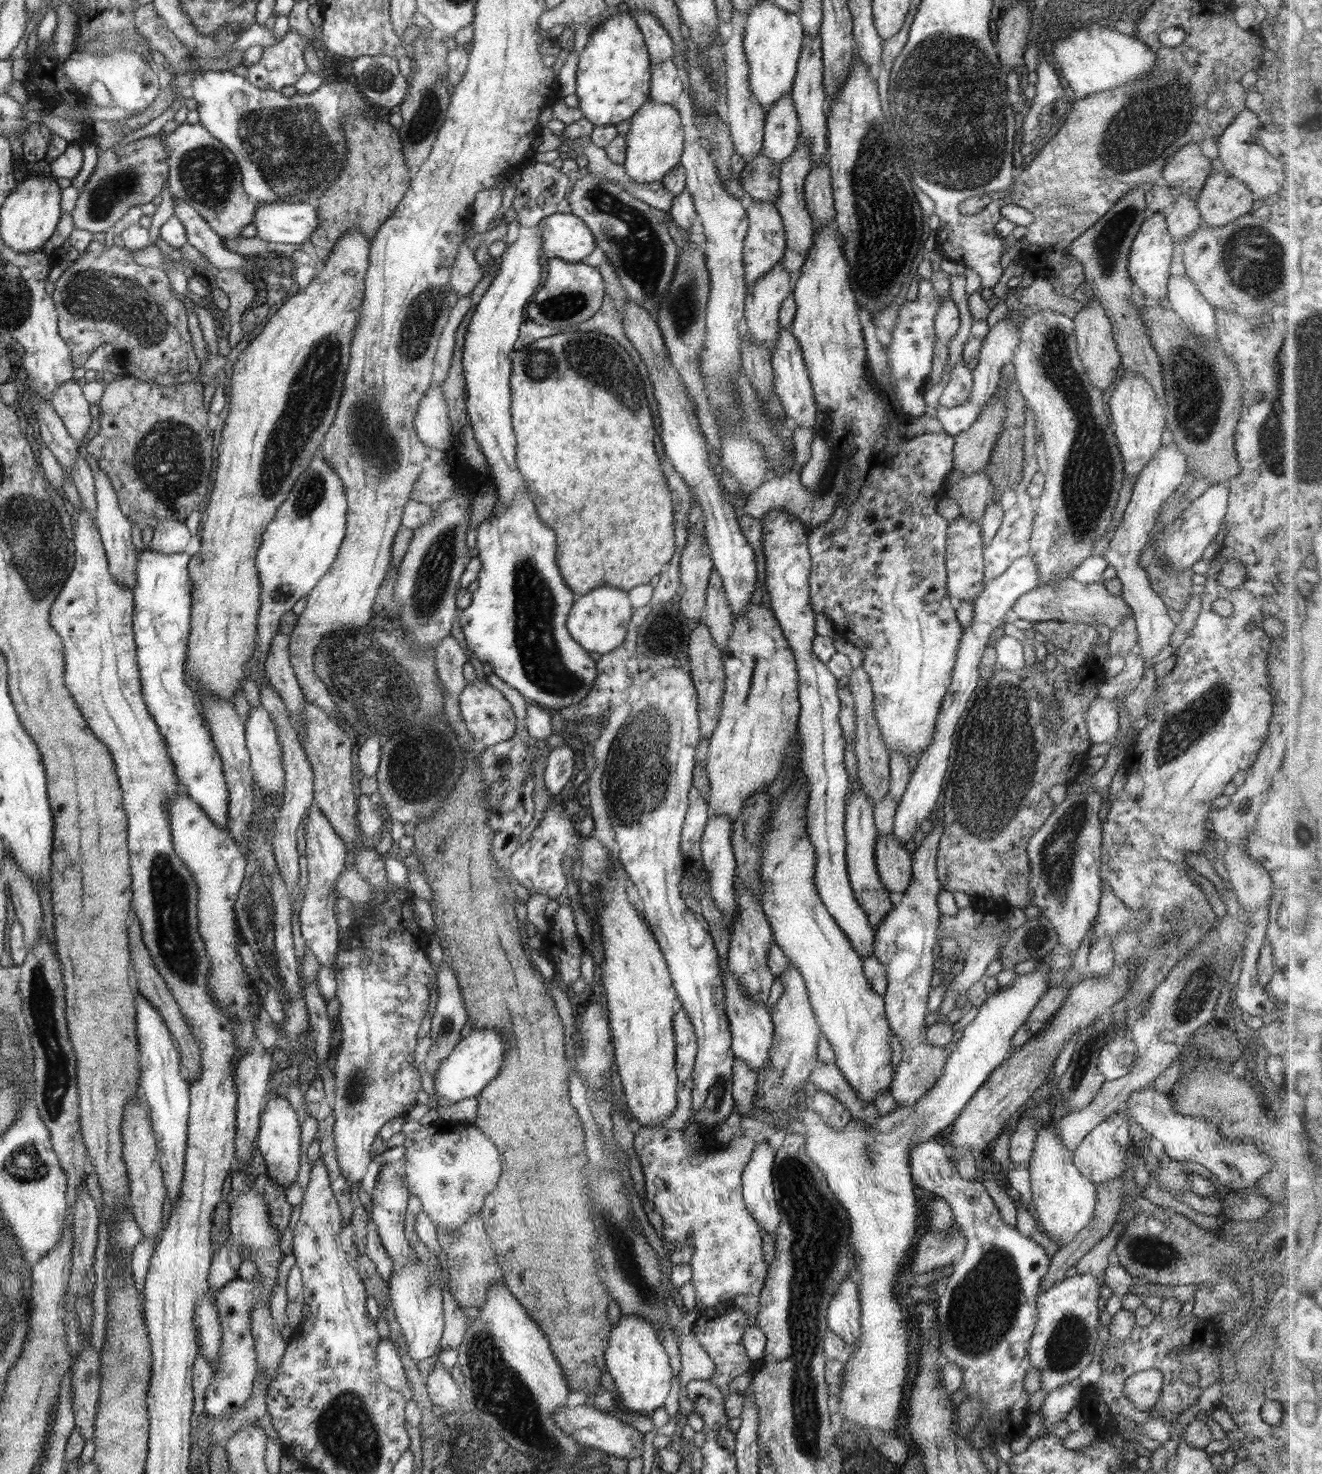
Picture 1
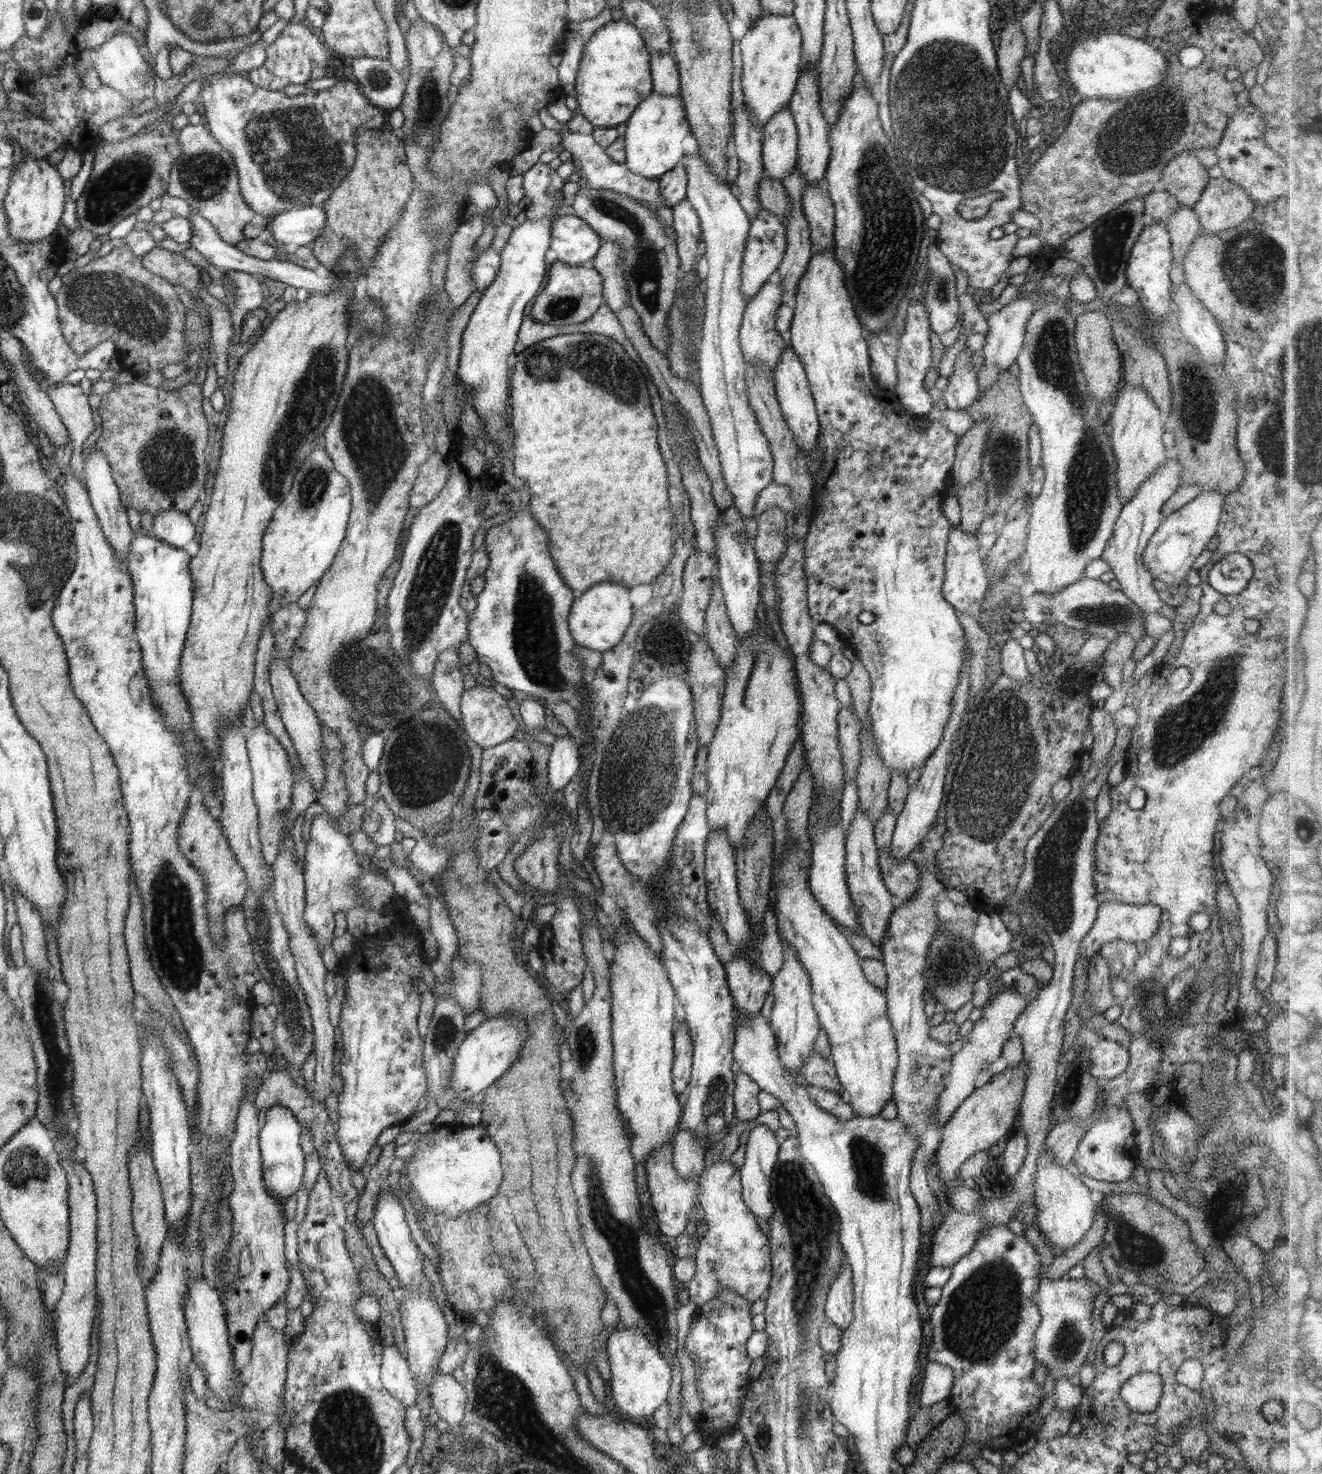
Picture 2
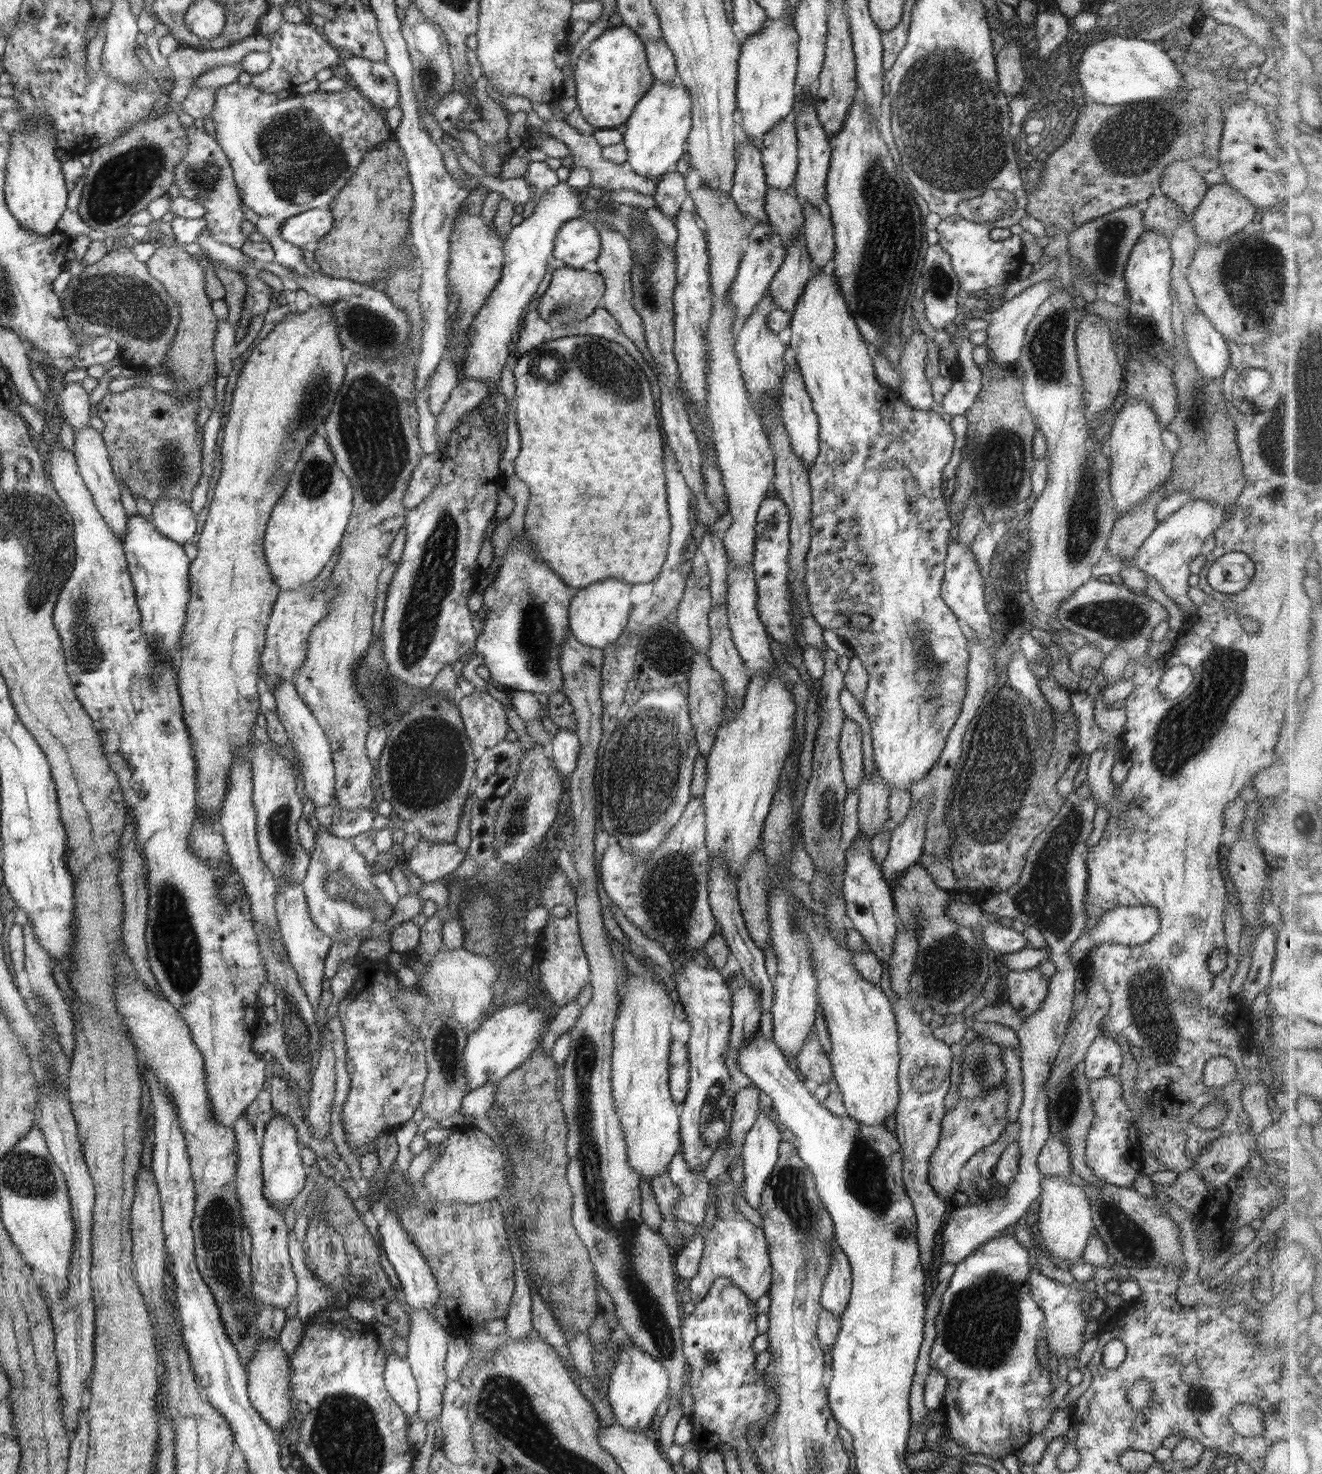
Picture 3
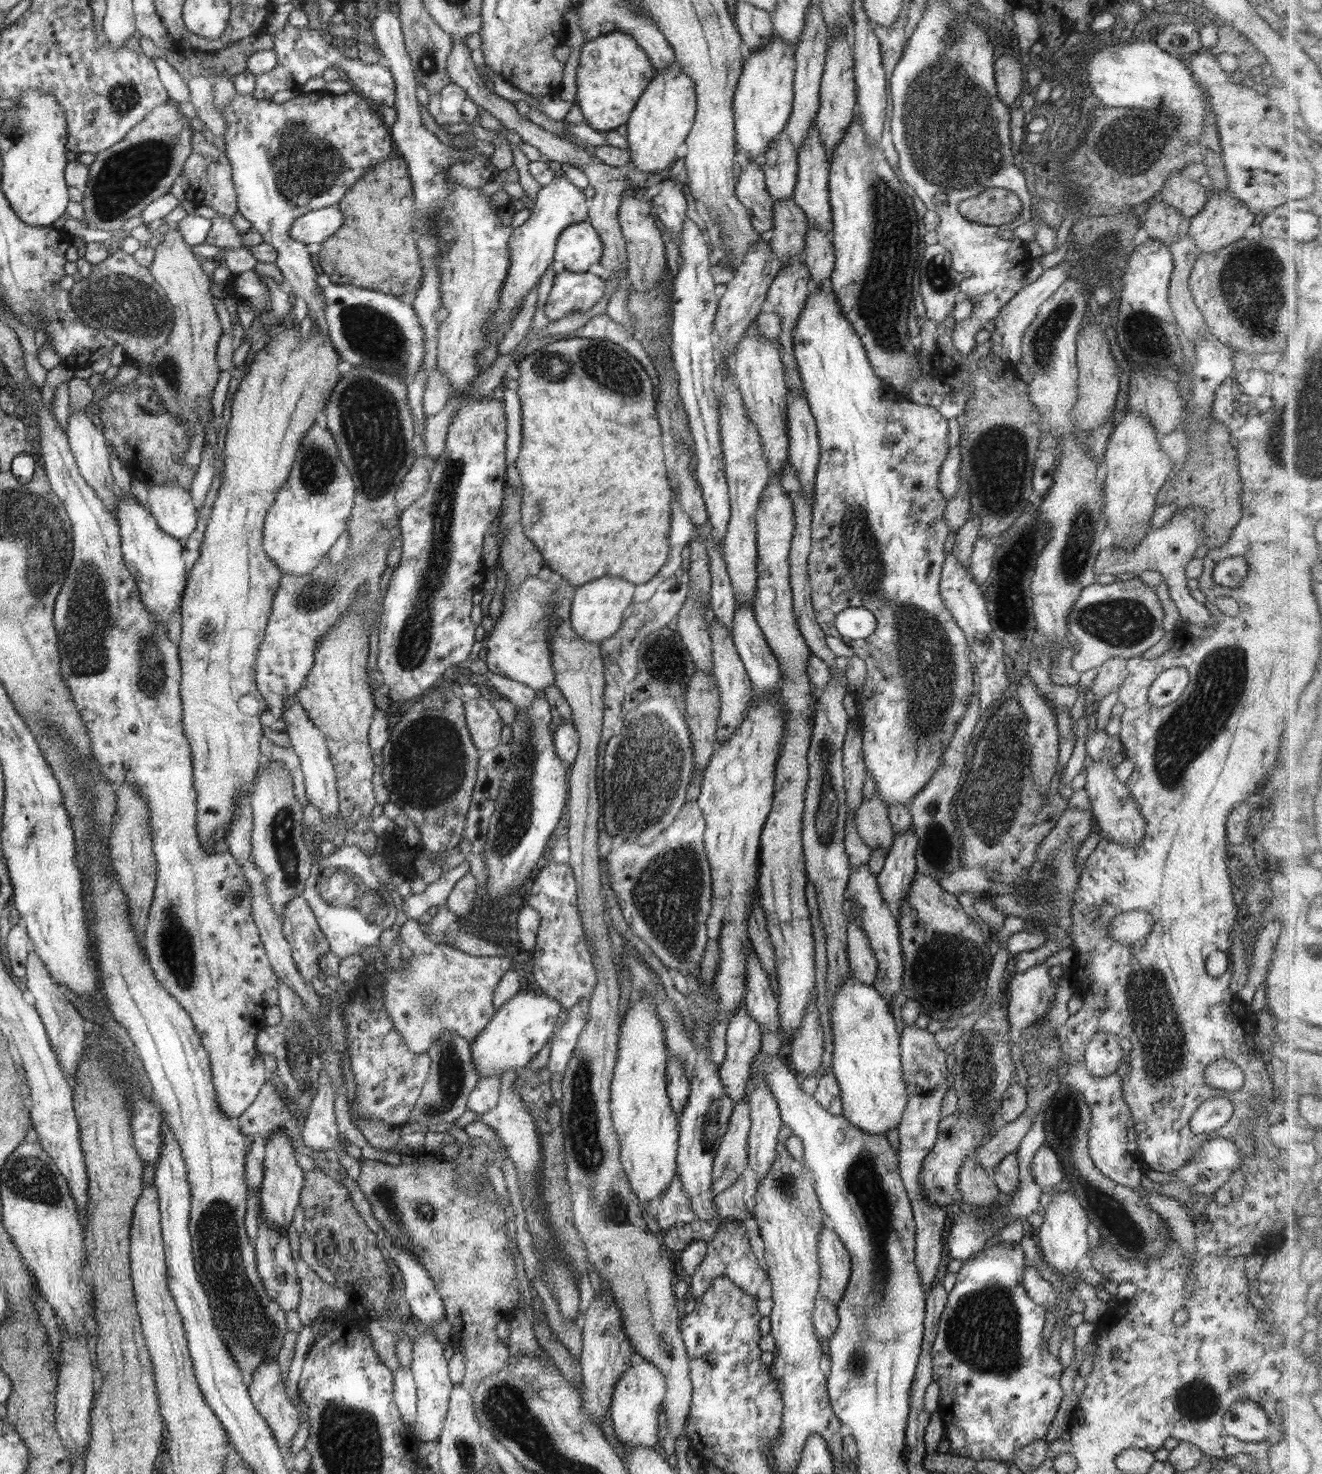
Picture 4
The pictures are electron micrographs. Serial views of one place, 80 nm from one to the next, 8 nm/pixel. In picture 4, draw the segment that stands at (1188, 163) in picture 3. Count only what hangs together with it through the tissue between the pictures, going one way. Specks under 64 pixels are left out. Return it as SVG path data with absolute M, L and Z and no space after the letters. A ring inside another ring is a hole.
M1181 172L1170 174L1160 192L1159 200L1177 208L1188 218L1196 216L1204 208L1209 195L1206 187L1200 185L1198 180L1189 179Z

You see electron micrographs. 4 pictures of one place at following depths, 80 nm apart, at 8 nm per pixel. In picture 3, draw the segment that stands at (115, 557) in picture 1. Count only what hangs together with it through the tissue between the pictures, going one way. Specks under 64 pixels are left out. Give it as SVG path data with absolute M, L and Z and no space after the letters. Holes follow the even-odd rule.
M91 425L81 426L79 431L74 433L75 445L73 455L77 459L77 465L85 484L89 487L94 496L94 505L98 508L98 513L106 518L106 525L114 530L116 537L122 540L126 535L126 523L128 517L121 504L120 484L117 481L117 475L113 471L108 449L106 448L103 436Z

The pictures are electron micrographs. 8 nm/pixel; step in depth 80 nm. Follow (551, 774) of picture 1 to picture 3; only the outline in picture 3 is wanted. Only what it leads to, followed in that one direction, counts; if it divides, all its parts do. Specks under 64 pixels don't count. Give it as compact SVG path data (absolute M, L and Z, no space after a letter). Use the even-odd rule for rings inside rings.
M560 729L560 732L554 735L551 761L554 766L557 766L556 770L564 783L576 768L579 746L579 738L575 732Z

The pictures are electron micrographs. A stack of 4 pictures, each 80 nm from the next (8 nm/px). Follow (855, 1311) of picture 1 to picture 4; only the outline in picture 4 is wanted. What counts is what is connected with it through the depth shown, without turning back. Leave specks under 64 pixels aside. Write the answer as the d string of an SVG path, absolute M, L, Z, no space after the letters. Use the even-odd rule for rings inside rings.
M825 1225L819 1234L818 1264L820 1264L819 1294L830 1304L837 1306L846 1292L851 1275L851 1259L844 1243L834 1234L833 1227Z

